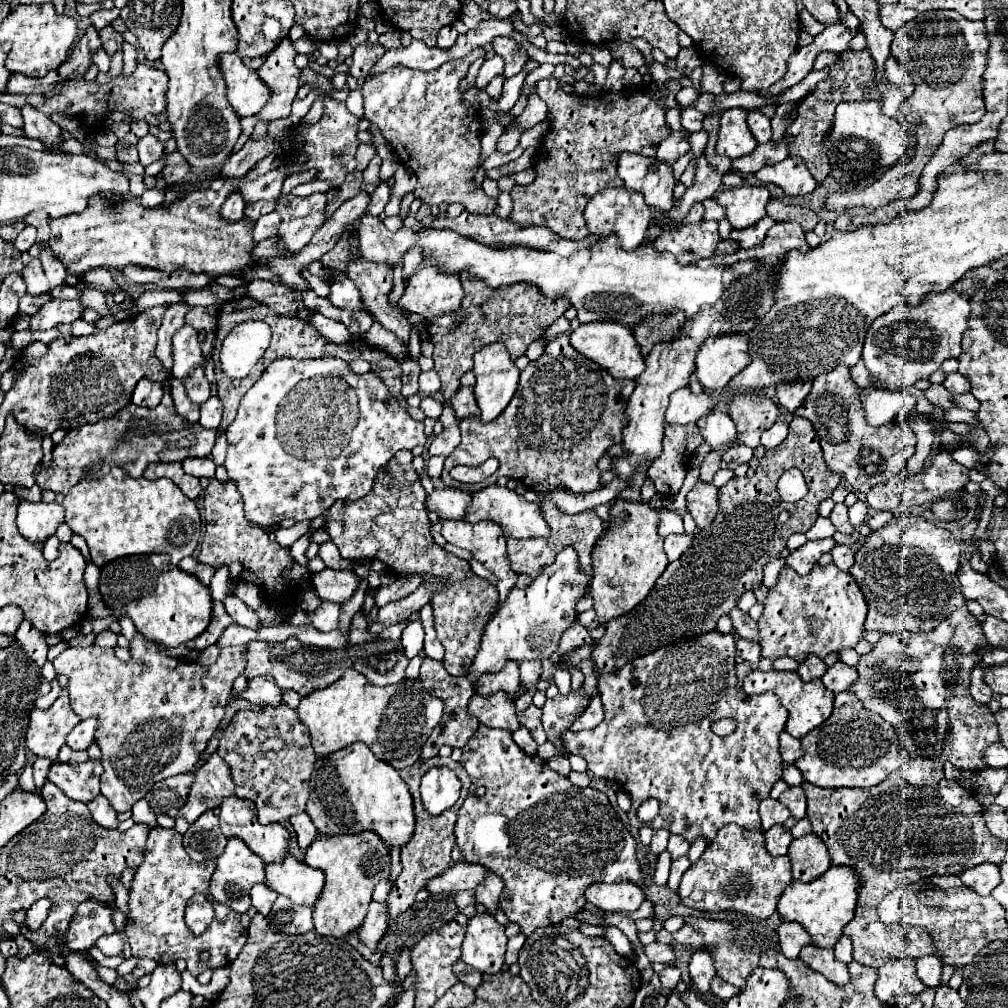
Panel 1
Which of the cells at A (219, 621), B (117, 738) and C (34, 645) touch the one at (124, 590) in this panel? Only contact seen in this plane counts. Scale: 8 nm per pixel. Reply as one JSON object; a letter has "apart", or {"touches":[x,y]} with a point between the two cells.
{"A":{"touches":[205,628]},"B":{"touches":[146,637]},"C":"apart"}

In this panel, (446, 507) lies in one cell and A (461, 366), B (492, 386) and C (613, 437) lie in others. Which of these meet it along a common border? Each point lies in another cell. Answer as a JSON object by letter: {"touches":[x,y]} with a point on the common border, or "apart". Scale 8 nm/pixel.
{"A":"apart","B":"apart","C":{"touches":[459,489]}}

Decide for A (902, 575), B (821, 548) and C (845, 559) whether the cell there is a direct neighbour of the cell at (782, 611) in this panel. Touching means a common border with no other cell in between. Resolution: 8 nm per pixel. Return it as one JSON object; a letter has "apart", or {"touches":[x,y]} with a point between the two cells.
{"A":{"touches":[863,597]},"B":{"touches":[799,573]},"C":{"touches":[837,568]}}

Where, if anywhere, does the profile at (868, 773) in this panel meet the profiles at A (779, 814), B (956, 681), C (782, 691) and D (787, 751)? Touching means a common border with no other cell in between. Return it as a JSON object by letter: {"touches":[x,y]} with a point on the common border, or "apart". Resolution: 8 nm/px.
{"A":"apart","B":{"touches":[878,714]},"C":{"touches":[824,721]},"D":{"touches":[802,750]}}

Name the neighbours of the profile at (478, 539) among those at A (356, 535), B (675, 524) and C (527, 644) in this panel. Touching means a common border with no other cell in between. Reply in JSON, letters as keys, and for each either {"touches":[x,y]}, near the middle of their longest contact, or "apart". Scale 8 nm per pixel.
{"A":{"touches":[495,602]},"B":"apart","C":{"touches":[500,604]}}

